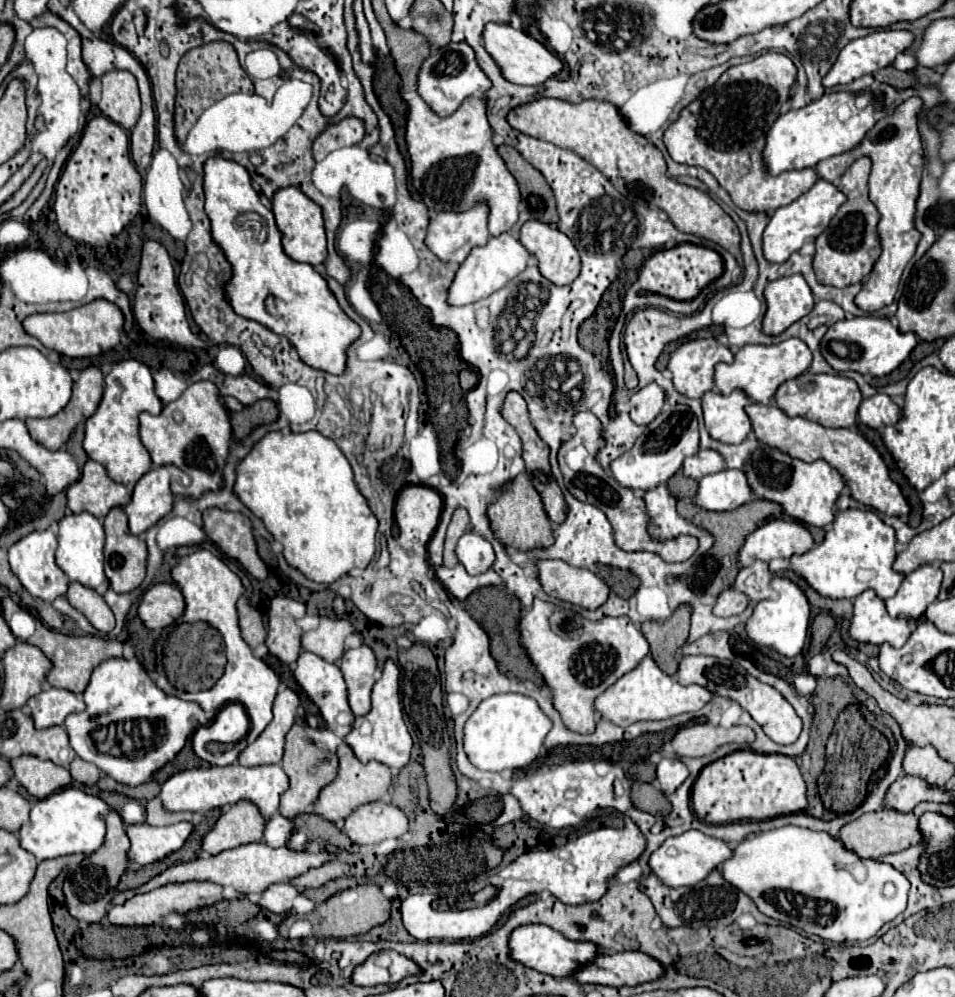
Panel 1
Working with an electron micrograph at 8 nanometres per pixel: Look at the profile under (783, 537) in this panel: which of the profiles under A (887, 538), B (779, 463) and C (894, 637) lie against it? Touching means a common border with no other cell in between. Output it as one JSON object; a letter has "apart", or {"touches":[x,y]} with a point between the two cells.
{"A":{"touches":[803,552]},"B":{"touches":[799,521]},"C":"apart"}

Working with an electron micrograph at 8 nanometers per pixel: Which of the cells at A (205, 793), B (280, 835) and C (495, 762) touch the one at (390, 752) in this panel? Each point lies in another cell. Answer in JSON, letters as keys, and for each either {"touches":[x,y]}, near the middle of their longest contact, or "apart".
{"A":"apart","B":"apart","C":"apart"}

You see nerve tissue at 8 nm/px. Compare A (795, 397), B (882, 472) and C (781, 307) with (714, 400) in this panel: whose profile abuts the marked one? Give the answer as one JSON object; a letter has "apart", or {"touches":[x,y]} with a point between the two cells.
{"A":"apart","B":{"touches":[748,417]},"C":"apart"}

